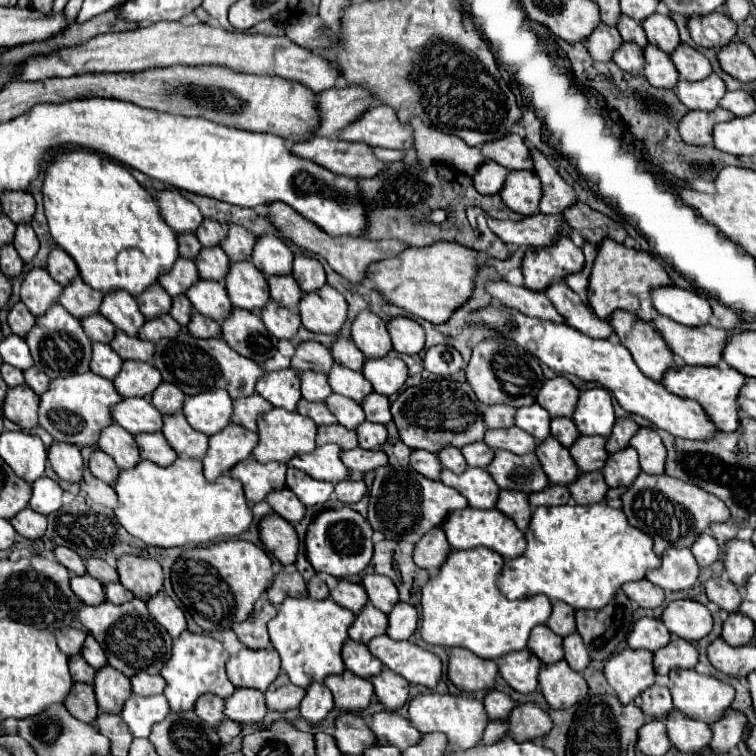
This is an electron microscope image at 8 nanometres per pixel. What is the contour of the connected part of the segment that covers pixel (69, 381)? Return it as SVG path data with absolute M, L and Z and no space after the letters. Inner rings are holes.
M92 372L72 374L68 378L56 378L50 382L48 390L38 396L38 424L54 438L64 440L74 446L96 446L98 436L104 426L112 424L110 406L120 402L122 396L116 392L112 380L100 378Z

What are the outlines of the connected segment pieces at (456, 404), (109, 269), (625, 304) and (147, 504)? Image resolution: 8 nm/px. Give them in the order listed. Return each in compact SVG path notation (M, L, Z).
M438 378L420 386L404 388L392 402L392 416L406 446L410 446L412 450L422 448L434 454L446 444L462 448L466 444L478 442L486 432L482 406L468 382L456 382L448 378Z
M98 152L56 154L44 172L42 200L54 242L74 258L82 280L96 290L122 288L138 296L178 258L176 232L162 220L156 200L124 166Z
M610 238L604 240L598 248L598 256L590 274L590 288L588 288L588 302L590 308L598 318L608 320L610 314L616 310L628 310L636 314L638 318L652 322L654 320L654 306L650 300L652 288L660 286L674 286L662 264L652 258L648 252L638 252L632 248L626 248L618 242L612 242Z
M176 458L170 466L140 460L134 468L120 470L114 490L118 494L118 506L114 508L118 522L150 546L204 546L222 540L222 536L238 536L252 524L252 512L240 482L230 474L208 482L202 474L202 462L194 458Z

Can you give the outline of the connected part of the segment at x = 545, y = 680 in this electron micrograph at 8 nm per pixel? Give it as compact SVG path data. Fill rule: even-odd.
M564 660L542 664L538 672L538 684L548 706L554 710L570 708L588 694L588 684L582 674L574 672Z

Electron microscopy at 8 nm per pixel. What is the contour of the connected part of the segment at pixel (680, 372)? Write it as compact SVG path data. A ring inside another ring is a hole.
M723 360L718 363L718 366L713 367L682 366L678 370L668 370L666 378L664 378L664 388L670 390L672 394L686 396L690 400L704 404L712 422L722 432L734 432L740 428L738 394L740 394L740 388L744 384L746 384L746 378L738 370L732 370L732 367L729 367Z

